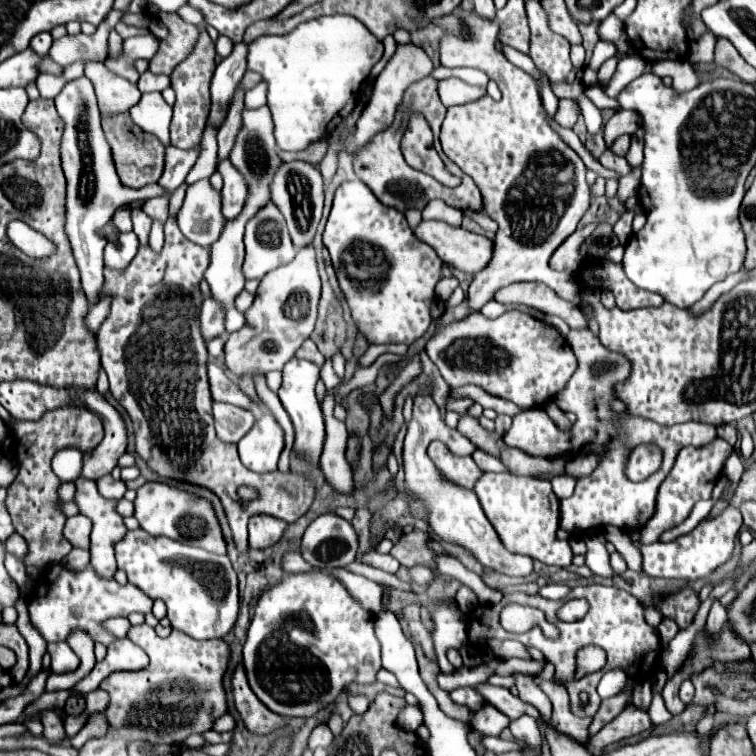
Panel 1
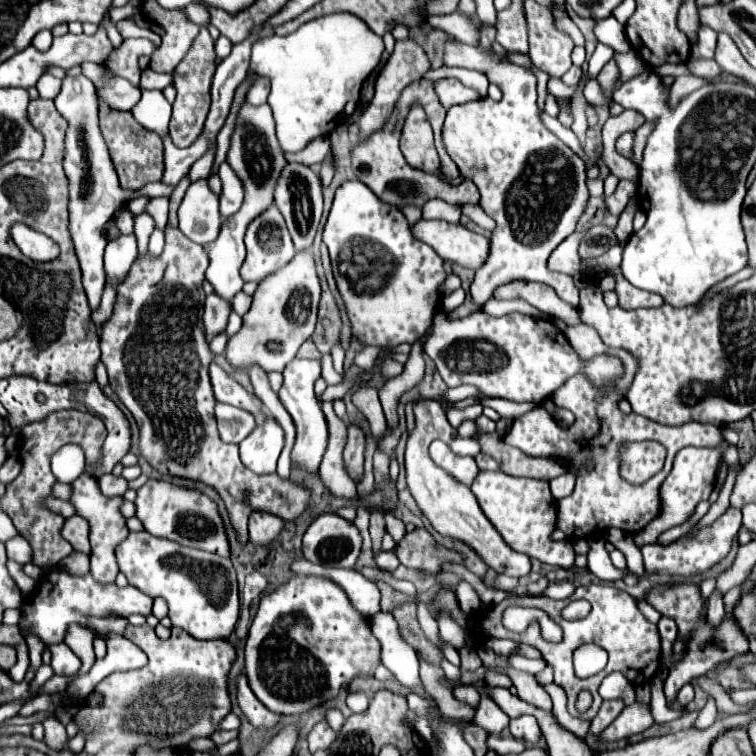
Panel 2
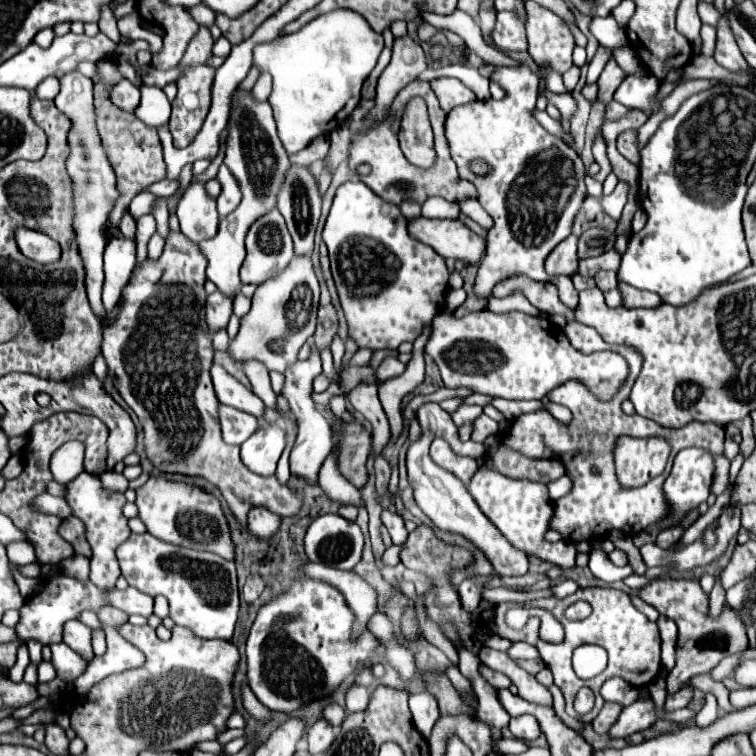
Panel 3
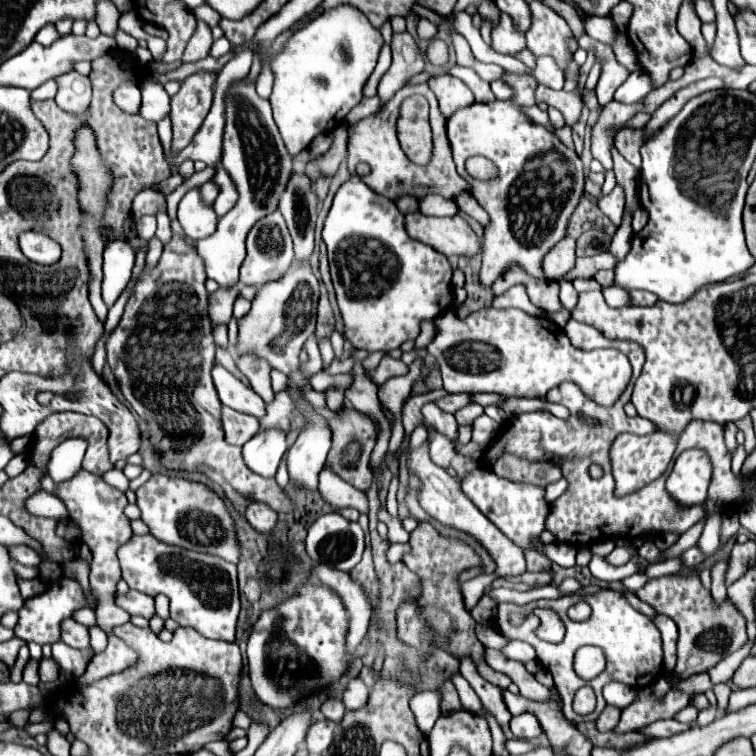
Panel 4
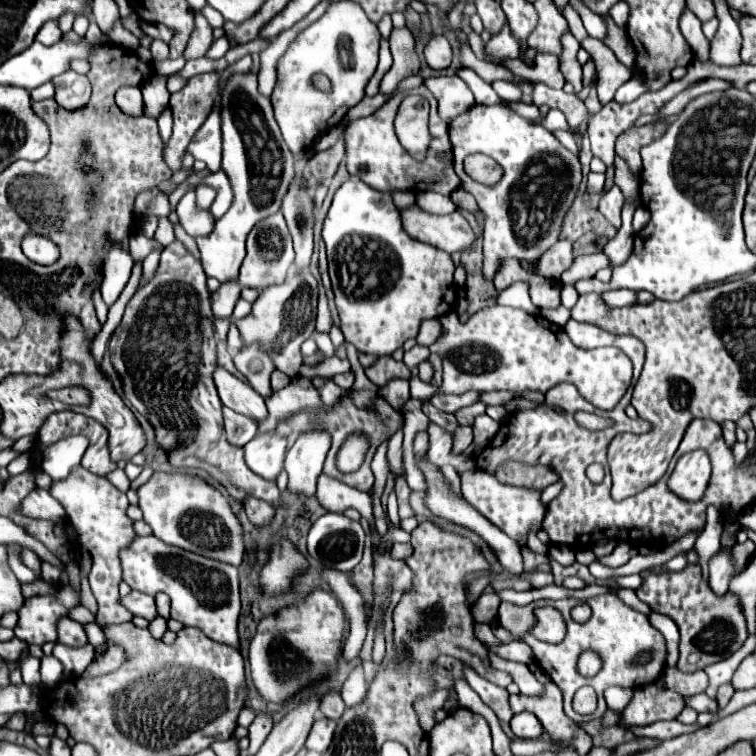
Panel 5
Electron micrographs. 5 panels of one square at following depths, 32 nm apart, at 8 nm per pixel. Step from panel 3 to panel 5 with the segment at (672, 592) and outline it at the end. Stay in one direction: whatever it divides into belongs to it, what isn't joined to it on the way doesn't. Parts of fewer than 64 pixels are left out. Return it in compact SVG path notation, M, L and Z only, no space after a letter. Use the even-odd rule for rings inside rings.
M688 564L680 572L640 572L642 586L636 590L636 596L650 606L650 610L670 616L680 628L680 660L678 668L684 672L704 670L704 666L720 662L742 648L748 630L746 618L738 598L732 592L716 596L708 586L708 580L702 576L700 564Z

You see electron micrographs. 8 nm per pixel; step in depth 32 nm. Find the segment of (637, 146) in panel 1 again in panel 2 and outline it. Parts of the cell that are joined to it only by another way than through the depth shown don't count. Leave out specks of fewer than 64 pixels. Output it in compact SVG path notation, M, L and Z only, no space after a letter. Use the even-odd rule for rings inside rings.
M645 122L640 128L635 132L634 137L634 156L632 157L632 162L640 163L643 158L643 150L646 146L647 138L654 128L654 124L651 122Z

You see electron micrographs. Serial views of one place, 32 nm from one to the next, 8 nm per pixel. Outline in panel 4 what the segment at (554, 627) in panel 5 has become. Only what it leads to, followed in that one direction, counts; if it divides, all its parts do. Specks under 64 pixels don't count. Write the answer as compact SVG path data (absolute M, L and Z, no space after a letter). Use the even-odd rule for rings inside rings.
M536 608L536 616L540 619L540 625L536 630L536 635L544 641L550 643L560 643L564 639L564 622L560 616L550 610L550 608Z

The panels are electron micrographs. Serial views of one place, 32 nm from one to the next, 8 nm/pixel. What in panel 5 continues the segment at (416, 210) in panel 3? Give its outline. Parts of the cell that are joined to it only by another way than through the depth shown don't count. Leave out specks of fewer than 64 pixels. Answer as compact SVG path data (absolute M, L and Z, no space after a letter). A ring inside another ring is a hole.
M394 191L391 196L398 209L407 208L416 203L415 195L412 192Z

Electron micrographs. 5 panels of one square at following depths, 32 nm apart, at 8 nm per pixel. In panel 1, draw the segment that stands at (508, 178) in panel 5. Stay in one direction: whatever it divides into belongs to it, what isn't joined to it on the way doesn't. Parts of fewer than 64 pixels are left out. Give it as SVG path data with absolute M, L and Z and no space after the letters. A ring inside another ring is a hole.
M456 10L472 32L472 40L460 40L450 34L446 34L440 42L440 60L444 66L470 66L486 72L490 80L494 80L502 92L499 101L493 100L488 95L477 101L465 105L452 106L446 114L446 120L442 124L440 142L446 152L446 156L460 166L464 174L468 174L472 180L476 180L476 186L482 192L484 212L498 222L498 230L494 234L494 248L492 258L486 268L476 272L470 290L468 290L468 302L472 310L480 310L488 300L494 298L494 292L502 286L514 284L514 282L544 282L548 284L560 298L572 302L574 306L580 304L580 288L576 280L568 274L554 272L548 266L548 260L552 252L576 230L580 218L590 206L590 190L586 184L586 166L580 160L580 156L562 142L562 138L548 126L546 122L546 110L540 104L538 96L538 84L534 76L526 74L522 68L514 66L506 60L502 52L496 50L496 20L484 20L476 12L464 12Z

